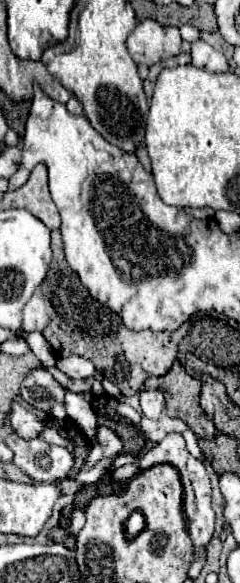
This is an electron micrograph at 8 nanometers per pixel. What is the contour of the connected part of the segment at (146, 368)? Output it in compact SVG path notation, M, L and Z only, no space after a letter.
M57 229L51 231L51 249L53 259L45 281L41 283L41 293L51 317L49 325L43 331L43 337L51 345L53 353L57 357L81 355L85 359L91 359L97 371L113 381L123 395L135 395L143 387L143 381L151 375L165 375L177 357L177 345L185 337L185 333L188 333L191 323L187 321L177 331L161 333L127 329L121 317L109 307L97 303L79 281L79 275L71 271L63 255L61 233Z

